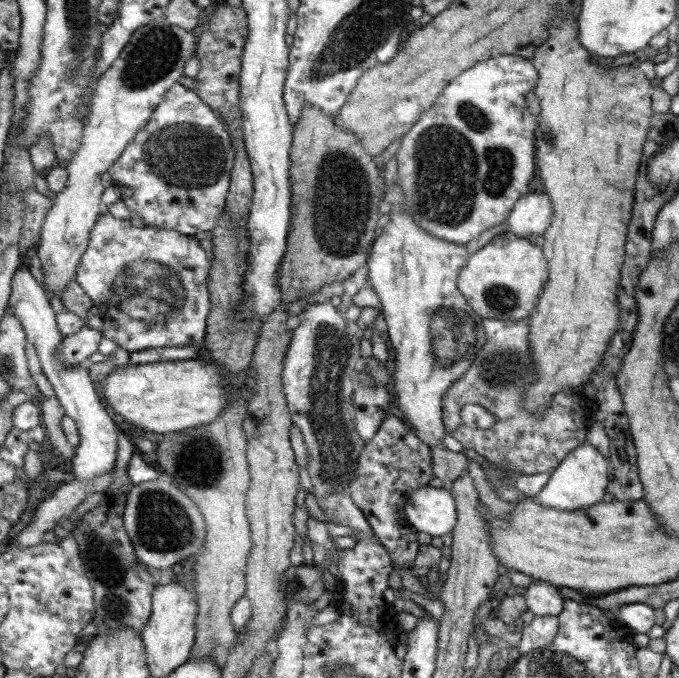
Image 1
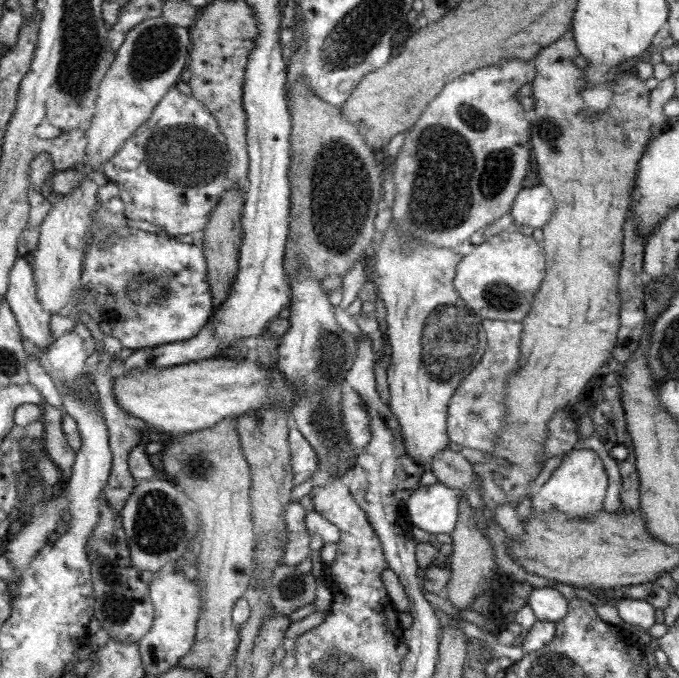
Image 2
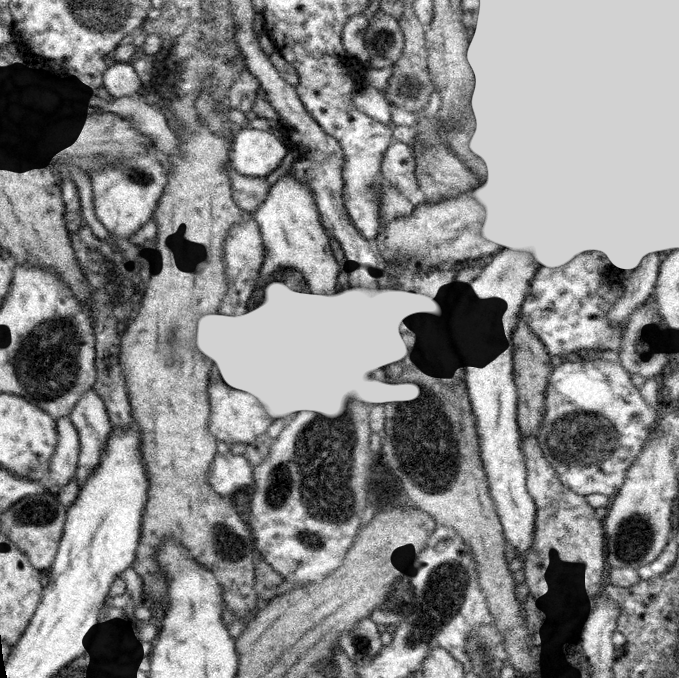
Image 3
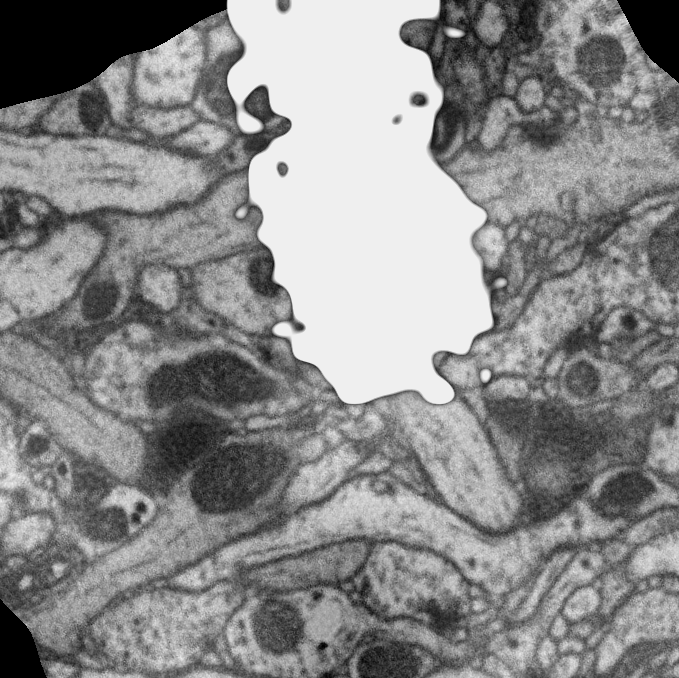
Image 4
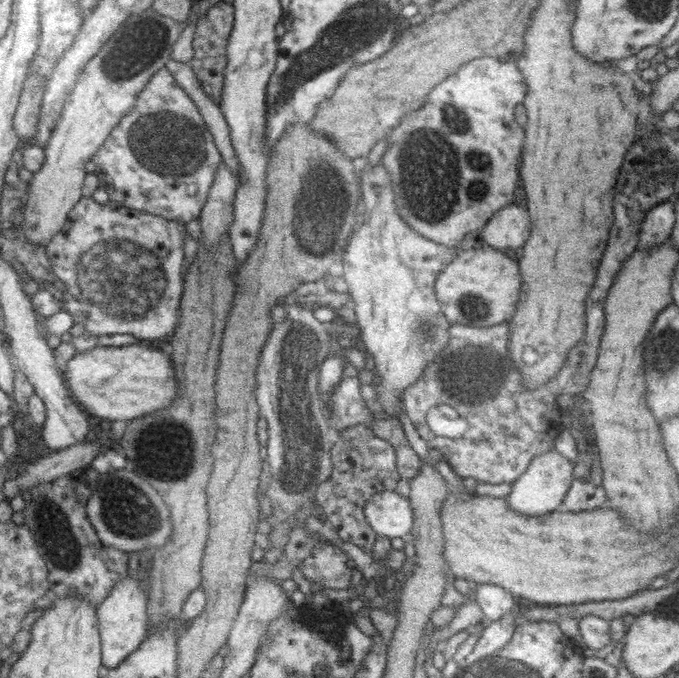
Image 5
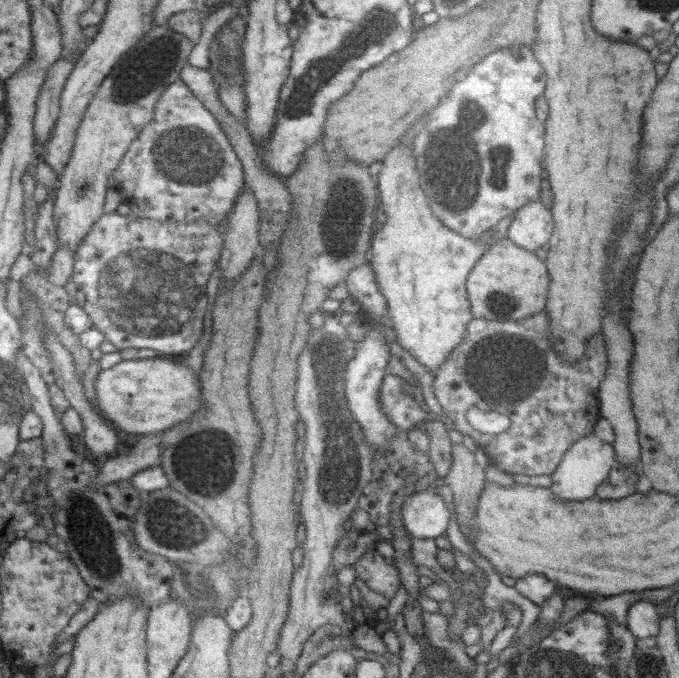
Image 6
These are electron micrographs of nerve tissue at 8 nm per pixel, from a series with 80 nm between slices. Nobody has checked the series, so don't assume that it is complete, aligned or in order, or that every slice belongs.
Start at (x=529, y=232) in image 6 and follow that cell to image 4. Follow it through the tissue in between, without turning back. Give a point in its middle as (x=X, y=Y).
(x=160, y=285)

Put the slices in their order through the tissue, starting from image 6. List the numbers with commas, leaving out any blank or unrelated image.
6, 5, 1, 2, 3, 4

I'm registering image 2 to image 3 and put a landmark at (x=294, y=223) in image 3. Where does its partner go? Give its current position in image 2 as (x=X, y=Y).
(x=416, y=430)

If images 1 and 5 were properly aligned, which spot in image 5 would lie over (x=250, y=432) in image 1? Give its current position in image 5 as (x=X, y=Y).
(x=215, y=424)

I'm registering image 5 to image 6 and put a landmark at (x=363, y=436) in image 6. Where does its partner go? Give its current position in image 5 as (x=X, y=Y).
(x=328, y=434)

